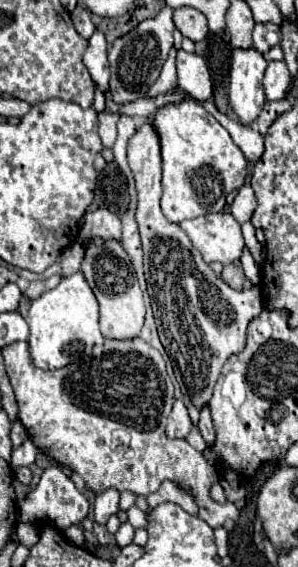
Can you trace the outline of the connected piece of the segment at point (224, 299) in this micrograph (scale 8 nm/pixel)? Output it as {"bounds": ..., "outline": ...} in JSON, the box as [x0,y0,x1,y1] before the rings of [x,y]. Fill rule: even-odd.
{"bounds":[127,122,263,410],"outline":[[[145,122],[129,140],[127,156],[137,184],[139,200],[135,220],[143,242],[147,292],[151,296],[159,338],[169,354],[185,402],[201,410],[211,400],[213,386],[217,384],[225,360],[245,348],[247,324],[263,310],[261,292],[259,286],[235,290],[215,276],[181,226],[165,220],[161,214],[161,154],[157,134],[149,122]]]}

